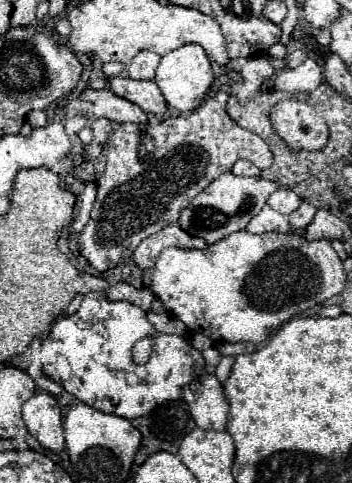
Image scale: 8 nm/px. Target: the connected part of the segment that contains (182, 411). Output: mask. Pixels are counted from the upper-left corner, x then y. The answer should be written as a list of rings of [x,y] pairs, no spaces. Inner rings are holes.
[[[181,398],[157,404],[145,416],[135,416],[131,422],[143,436],[133,456],[135,464],[143,464],[149,454],[159,450],[177,454],[181,438],[195,428],[189,406]]]

